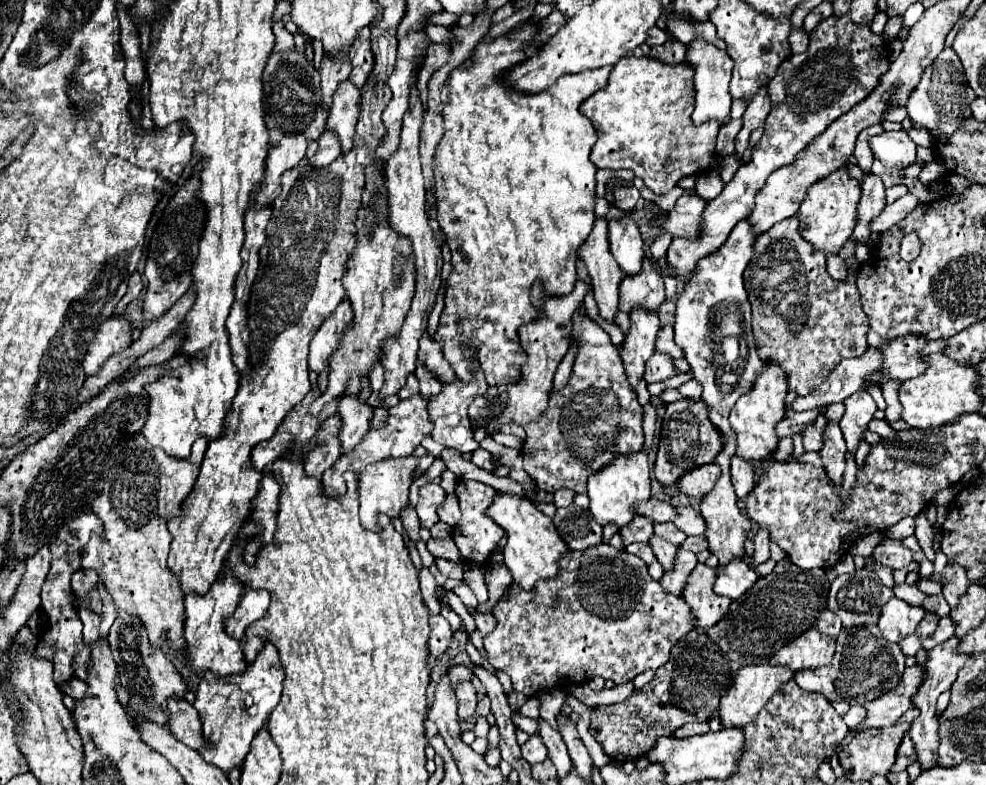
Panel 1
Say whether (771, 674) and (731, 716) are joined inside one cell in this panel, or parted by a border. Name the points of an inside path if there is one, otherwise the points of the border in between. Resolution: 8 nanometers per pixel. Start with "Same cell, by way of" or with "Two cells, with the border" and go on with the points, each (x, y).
Same cell, by way of (768, 672), (760, 683)

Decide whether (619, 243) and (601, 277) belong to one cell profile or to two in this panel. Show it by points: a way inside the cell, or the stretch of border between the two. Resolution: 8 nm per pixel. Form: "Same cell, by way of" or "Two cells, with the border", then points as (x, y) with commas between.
Two cells, with the border (608, 221), (609, 246), (612, 255), (616, 258), (616, 261), (618, 262), (620, 269), (622, 270), (623, 276)

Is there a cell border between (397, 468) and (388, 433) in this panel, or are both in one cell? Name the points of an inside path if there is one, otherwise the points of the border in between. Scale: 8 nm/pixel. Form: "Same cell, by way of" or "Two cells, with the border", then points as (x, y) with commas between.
Two cells, with the border (357, 474), (364, 471), (368, 465), (378, 461), (392, 457), (407, 457), (412, 454)

